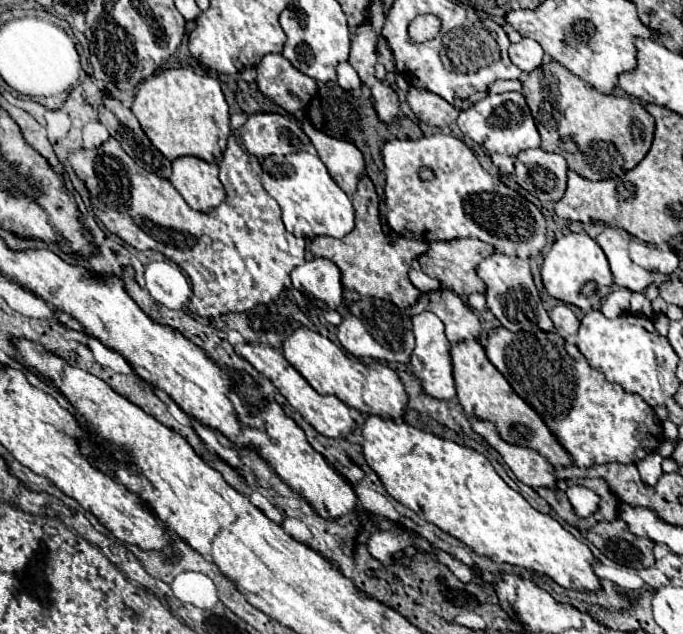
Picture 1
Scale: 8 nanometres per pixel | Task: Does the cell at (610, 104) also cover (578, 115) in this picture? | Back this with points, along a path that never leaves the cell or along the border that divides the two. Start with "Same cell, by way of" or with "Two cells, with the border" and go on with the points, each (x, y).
Same cell, by way of (597, 122)

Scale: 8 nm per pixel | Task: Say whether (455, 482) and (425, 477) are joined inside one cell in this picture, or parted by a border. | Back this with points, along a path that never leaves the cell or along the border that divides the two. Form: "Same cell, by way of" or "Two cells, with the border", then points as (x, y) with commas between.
Same cell, by way of (439, 483)

